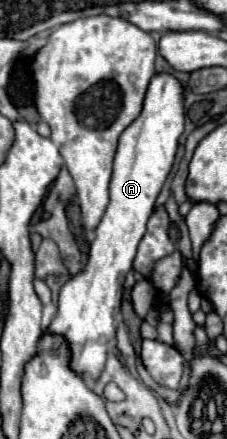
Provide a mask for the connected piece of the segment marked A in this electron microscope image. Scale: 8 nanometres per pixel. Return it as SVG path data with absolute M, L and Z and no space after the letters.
M155 75L149 83L141 115L119 137L109 185L111 201L95 229L87 265L63 285L59 293L59 313L47 327L47 331L59 333L69 341L73 353L71 367L81 375L89 373L91 377L97 377L99 369L105 365L109 341L115 337L117 329L125 275L133 267L137 245L145 235L145 225L153 213L155 199L173 167L183 123L183 87L173 75Z

